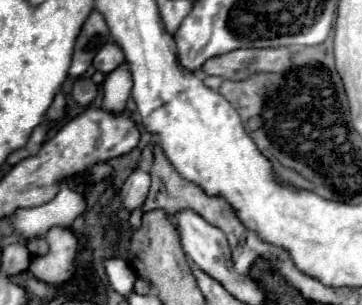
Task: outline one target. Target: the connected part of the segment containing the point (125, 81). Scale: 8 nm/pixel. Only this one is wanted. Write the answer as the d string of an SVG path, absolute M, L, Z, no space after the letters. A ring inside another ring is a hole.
M120 65L112 73L106 75L102 85L102 109L108 113L122 113L126 109L126 101L132 89L132 75L128 65Z

